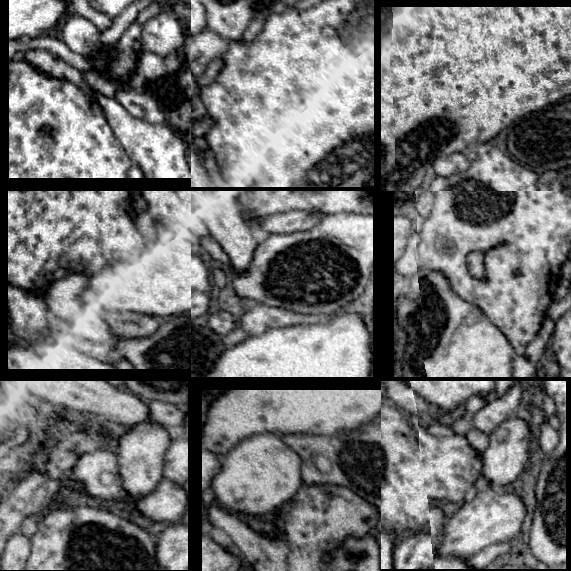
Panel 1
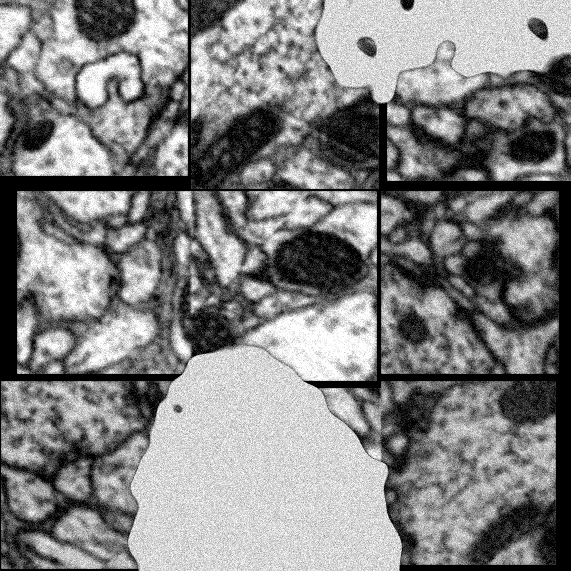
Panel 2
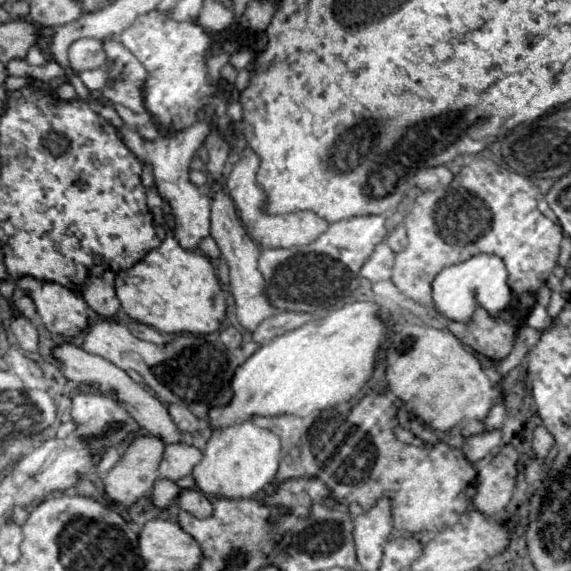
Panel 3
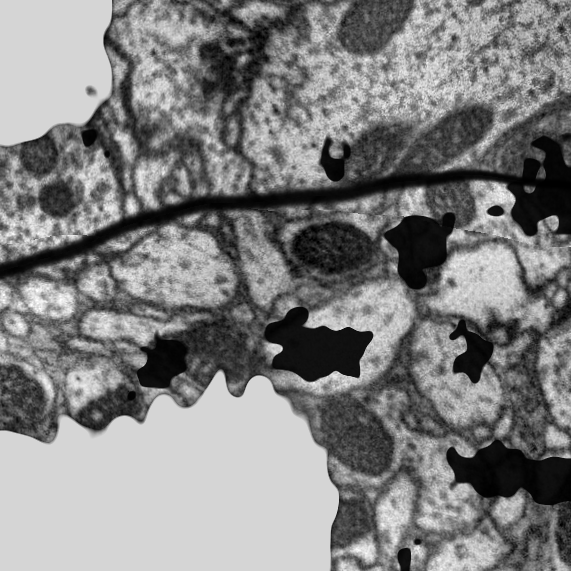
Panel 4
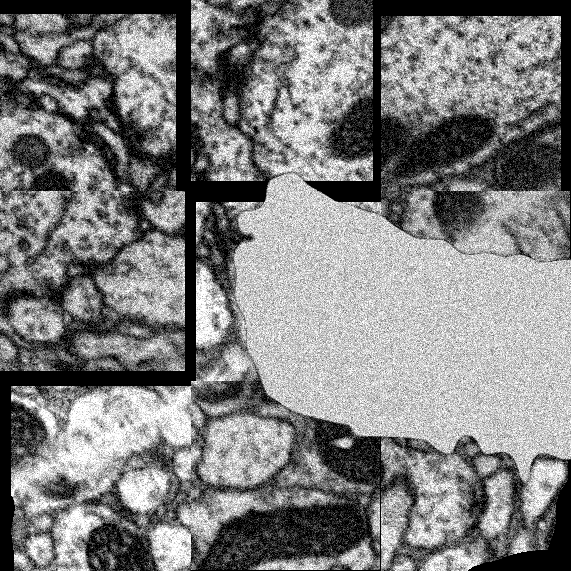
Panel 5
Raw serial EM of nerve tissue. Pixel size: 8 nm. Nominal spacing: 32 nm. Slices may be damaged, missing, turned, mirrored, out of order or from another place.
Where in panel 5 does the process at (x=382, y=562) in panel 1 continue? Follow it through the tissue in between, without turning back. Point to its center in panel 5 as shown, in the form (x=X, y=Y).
(x=390, y=517)

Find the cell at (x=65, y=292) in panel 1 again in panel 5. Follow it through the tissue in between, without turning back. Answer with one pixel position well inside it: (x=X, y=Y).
(x=80, y=299)

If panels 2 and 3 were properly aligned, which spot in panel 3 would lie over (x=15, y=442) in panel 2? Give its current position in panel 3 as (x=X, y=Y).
(x=40, y=253)

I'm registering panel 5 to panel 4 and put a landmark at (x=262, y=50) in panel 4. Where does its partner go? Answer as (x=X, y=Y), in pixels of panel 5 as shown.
(x=252, y=37)

